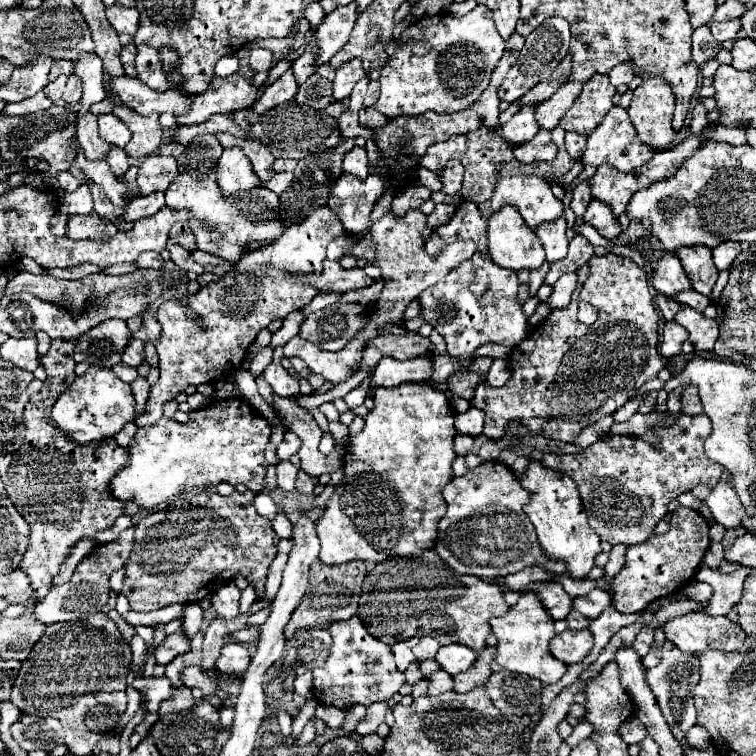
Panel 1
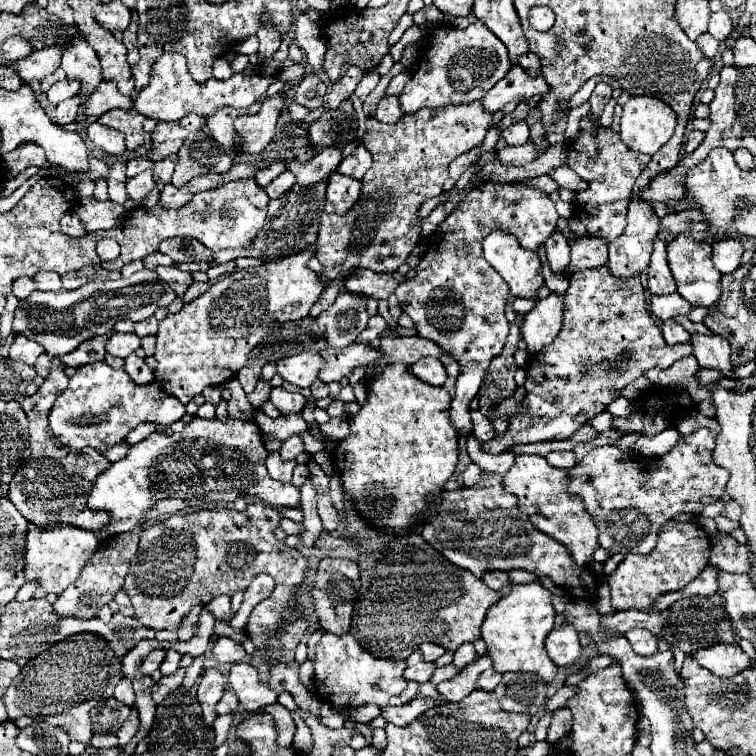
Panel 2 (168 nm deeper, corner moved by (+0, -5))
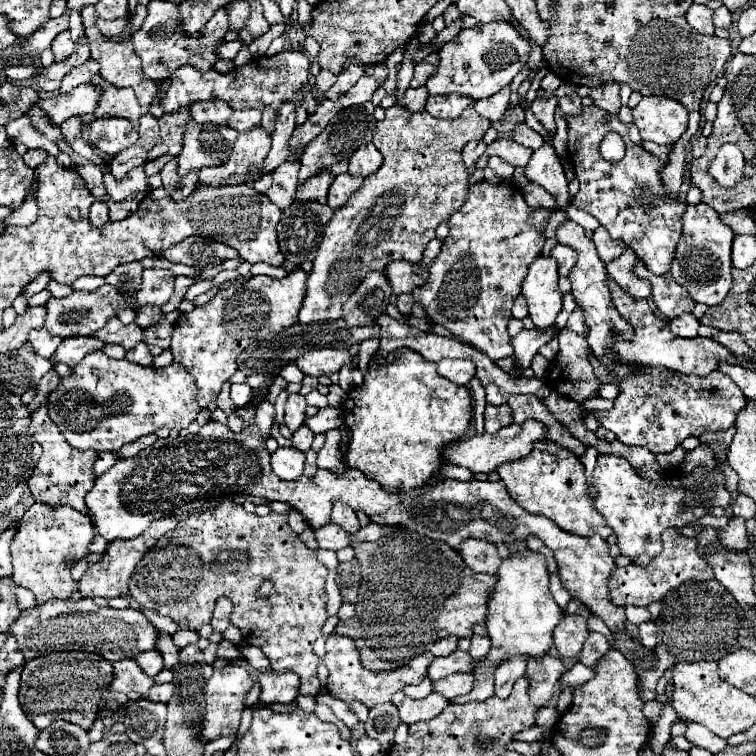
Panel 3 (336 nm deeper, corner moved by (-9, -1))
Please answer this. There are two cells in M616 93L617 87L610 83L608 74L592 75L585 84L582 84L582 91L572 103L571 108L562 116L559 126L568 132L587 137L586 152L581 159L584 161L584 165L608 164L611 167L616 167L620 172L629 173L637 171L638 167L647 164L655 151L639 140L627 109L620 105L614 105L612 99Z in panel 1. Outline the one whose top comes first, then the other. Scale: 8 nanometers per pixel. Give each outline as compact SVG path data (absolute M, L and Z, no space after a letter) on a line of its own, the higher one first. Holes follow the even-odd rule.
M608 74L592 75L589 80L586 80L585 84L582 84L582 91L572 103L571 108L562 116L559 126L562 126L568 132L582 134L586 137L590 136L590 133L604 120L606 113L610 112L612 107L615 106L612 99L616 93L617 87L610 83Z
M616 105L612 107L610 112L606 113L604 120L587 137L586 152L581 160L584 161L584 165L601 166L608 164L611 167L616 167L620 172L629 173L637 171L638 167L647 164L654 152L653 148L639 140L627 109Z

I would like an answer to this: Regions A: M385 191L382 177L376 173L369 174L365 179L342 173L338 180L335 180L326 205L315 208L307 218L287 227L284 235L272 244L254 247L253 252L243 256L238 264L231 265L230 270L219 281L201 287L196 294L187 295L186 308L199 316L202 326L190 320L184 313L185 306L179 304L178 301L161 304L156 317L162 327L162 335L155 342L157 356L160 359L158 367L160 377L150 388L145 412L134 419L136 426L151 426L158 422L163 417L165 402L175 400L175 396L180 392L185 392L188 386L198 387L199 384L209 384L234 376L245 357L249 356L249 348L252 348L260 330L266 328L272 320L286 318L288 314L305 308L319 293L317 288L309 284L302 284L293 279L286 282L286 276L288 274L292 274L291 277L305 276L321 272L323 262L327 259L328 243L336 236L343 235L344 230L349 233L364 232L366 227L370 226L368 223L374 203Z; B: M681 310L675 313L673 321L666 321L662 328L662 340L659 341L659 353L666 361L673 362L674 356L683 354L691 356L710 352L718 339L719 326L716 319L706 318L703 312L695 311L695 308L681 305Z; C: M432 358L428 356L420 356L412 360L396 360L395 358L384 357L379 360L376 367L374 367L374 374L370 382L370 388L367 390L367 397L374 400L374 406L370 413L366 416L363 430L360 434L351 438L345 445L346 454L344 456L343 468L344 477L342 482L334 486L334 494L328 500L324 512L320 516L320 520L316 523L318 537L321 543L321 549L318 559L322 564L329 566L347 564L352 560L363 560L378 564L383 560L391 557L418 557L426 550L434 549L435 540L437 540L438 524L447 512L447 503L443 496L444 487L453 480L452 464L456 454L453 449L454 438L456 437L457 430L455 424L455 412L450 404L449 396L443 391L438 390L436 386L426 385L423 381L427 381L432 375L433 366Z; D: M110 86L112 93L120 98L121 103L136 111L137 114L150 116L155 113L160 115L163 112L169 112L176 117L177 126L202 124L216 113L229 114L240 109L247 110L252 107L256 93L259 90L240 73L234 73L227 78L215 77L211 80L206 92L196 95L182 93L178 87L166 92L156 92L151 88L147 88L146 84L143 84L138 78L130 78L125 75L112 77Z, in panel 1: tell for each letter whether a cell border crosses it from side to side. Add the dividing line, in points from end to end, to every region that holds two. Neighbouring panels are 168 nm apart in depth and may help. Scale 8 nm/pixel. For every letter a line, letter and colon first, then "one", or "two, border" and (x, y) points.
A: two, border (327, 202), (337, 216), (345, 229)
B: two, border (673, 321), (681, 325), (688, 332), (686, 340), (681, 346), (681, 353)
C: two, border (422, 383), (410, 381), (395, 386), (382, 386), (372, 397)
D: two, border (193, 95), (187, 111), (175, 116)

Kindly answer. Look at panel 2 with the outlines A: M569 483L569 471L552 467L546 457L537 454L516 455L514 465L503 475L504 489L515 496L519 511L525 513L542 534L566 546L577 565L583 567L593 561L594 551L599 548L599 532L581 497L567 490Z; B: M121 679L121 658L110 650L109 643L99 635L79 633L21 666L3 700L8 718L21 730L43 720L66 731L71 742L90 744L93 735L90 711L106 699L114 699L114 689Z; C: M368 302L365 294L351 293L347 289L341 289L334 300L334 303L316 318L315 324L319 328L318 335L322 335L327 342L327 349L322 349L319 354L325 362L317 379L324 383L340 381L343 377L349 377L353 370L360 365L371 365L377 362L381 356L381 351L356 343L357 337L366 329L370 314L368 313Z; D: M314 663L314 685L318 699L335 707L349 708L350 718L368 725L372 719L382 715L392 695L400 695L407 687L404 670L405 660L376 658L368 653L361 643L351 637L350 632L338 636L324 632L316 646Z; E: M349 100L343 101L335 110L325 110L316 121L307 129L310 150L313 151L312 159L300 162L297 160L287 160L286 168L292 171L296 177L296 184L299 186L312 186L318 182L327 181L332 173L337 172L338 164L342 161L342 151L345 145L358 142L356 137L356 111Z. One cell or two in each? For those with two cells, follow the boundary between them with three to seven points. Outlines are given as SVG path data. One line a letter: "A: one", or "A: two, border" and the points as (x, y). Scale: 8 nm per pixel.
A: one
B: one
C: two, border (355, 342), (341, 347), (328, 347)
D: two, border (349, 708), (366, 703), (377, 704), (382, 708)
E: two, border (340, 148), (335, 146), (326, 147), (313, 156)

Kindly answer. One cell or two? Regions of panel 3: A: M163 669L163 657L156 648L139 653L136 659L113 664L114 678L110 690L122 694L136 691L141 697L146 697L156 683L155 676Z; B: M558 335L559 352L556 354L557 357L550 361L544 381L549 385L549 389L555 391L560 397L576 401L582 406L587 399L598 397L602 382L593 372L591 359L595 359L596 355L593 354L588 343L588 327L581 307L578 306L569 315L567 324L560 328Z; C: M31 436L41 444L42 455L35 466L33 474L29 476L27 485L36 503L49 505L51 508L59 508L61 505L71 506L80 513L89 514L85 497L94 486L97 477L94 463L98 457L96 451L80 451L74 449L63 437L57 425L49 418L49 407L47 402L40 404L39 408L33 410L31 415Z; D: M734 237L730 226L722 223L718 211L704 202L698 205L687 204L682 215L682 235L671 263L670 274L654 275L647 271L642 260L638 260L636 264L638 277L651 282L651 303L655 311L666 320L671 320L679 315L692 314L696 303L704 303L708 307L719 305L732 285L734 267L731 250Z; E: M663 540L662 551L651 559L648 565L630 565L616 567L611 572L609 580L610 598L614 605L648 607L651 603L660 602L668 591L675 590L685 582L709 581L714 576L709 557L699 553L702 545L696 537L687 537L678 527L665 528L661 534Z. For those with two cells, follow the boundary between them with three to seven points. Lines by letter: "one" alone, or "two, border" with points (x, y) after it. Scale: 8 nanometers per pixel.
A: two, border (136, 659), (142, 669), (153, 678)
B: one
C: one
D: two, border (670, 273), (684, 287), (696, 302)
E: one

